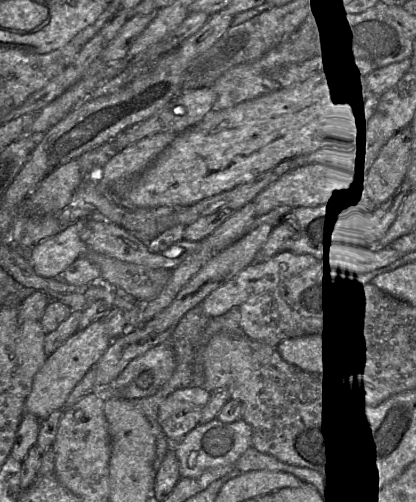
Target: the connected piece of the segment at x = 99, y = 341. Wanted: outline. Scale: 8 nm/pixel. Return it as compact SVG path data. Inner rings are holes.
M101 320L90 324L83 330L78 330L68 338L58 349L47 356L44 364L35 374L31 392L25 400L25 412L43 420L53 411L63 409L74 386L98 362L111 342L112 339L106 333Z

